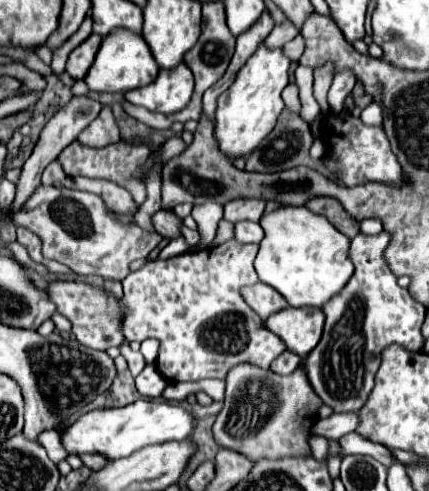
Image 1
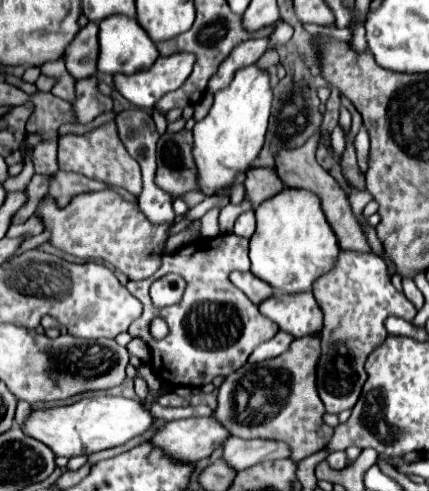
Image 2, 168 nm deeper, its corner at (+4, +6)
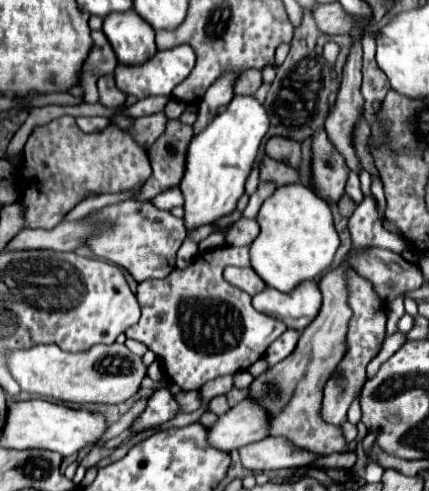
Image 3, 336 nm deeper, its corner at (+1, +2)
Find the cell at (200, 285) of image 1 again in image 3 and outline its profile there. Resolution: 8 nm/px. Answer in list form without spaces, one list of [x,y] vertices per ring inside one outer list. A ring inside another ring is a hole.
[[[227,244],[223,248],[213,248],[211,252],[201,252],[187,268],[175,268],[167,278],[145,280],[137,286],[135,296],[143,314],[139,322],[125,332],[125,336],[143,342],[151,352],[155,352],[165,376],[183,390],[199,390],[209,380],[247,370],[251,364],[261,360],[267,346],[287,330],[279,320],[257,312],[251,306],[251,296],[223,278],[227,266],[251,266],[249,246],[235,248]]]

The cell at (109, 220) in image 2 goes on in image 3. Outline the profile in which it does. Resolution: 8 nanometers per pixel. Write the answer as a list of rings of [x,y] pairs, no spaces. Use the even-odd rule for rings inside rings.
[[[125,200],[93,210],[83,218],[83,222],[93,230],[85,240],[85,246],[95,256],[125,268],[137,282],[147,278],[165,278],[175,268],[175,254],[187,236],[183,218],[175,218],[171,212],[155,208],[151,202],[137,200]]]

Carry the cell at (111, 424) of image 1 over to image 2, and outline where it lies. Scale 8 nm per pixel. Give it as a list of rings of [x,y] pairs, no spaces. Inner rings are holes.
[[[92,396],[82,398],[72,406],[56,406],[44,410],[32,410],[30,416],[24,420],[22,432],[44,442],[56,456],[80,456],[80,454],[94,454],[106,448],[120,446],[130,438],[146,432],[152,426],[154,418],[140,400],[128,398],[114,398],[114,396]]]

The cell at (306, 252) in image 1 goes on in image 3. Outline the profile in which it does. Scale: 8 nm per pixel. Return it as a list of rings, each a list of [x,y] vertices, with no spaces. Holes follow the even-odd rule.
[[[297,182],[297,184],[291,184],[291,186],[277,188],[263,202],[263,206],[257,214],[257,222],[261,226],[261,232],[251,244],[251,268],[259,274],[259,278],[263,278],[263,282],[267,286],[287,294],[293,288],[297,288],[301,282],[315,280],[317,276],[321,276],[323,272],[329,270],[329,266],[333,262],[333,256],[339,248],[339,234],[333,226],[333,214],[331,214],[329,204],[325,200],[321,200],[315,192],[311,192],[307,186]]]

